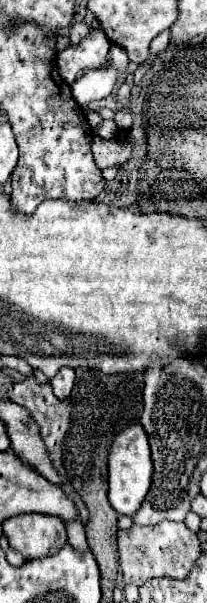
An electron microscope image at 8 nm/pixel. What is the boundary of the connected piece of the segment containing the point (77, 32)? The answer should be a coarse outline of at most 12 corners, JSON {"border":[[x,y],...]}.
{"border":[[86,23],[70,27],[70,45],[78,45],[90,33]]}

